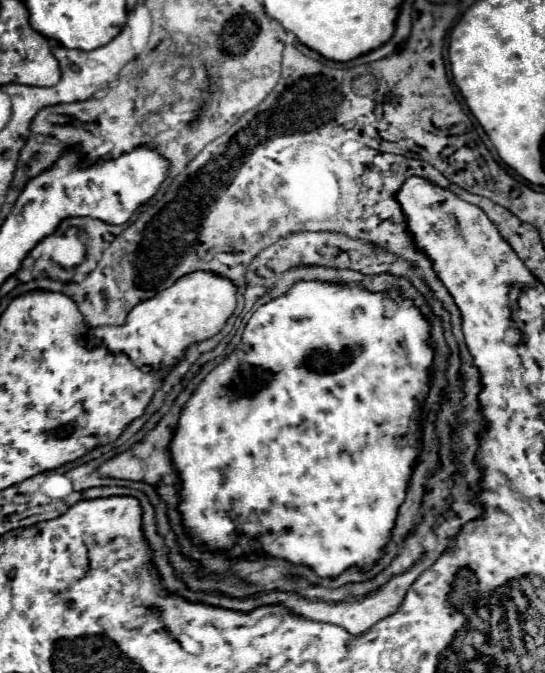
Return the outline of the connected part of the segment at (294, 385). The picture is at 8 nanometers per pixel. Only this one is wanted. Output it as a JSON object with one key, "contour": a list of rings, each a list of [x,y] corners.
{"contour":[[[297,281],[287,293],[283,293],[283,295],[271,299],[269,303],[261,305],[251,315],[251,319],[247,321],[239,345],[213,371],[209,371],[205,375],[205,379],[197,385],[195,393],[187,399],[187,403],[181,409],[181,415],[179,415],[175,433],[173,433],[171,441],[169,441],[171,461],[173,461],[175,471],[179,473],[179,479],[181,479],[181,489],[179,489],[181,503],[177,505],[177,511],[181,513],[181,523],[183,523],[185,533],[191,537],[191,541],[195,545],[201,545],[201,547],[207,547],[207,549],[231,549],[231,557],[239,557],[239,553],[271,553],[271,557],[287,557],[287,561],[295,561],[295,565],[311,567],[317,573],[317,577],[335,579],[335,577],[339,577],[343,571],[347,571],[351,567],[359,567],[363,571],[369,571],[383,557],[383,549],[391,541],[393,527],[395,527],[395,519],[399,515],[399,507],[403,505],[405,495],[407,495],[407,487],[411,485],[411,473],[413,473],[413,467],[415,467],[417,457],[419,457],[419,447],[405,445],[405,435],[407,435],[409,422],[413,414],[419,413],[417,412],[418,405],[416,405],[417,398],[423,395],[426,395],[426,398],[428,395],[431,385],[433,359],[435,359],[435,347],[431,345],[431,323],[429,323],[429,319],[425,319],[423,313],[413,305],[413,301],[411,299],[405,299],[397,289],[389,289],[385,293],[371,293],[365,287],[361,287],[359,283],[339,285],[339,283],[329,283],[329,281]]]}

